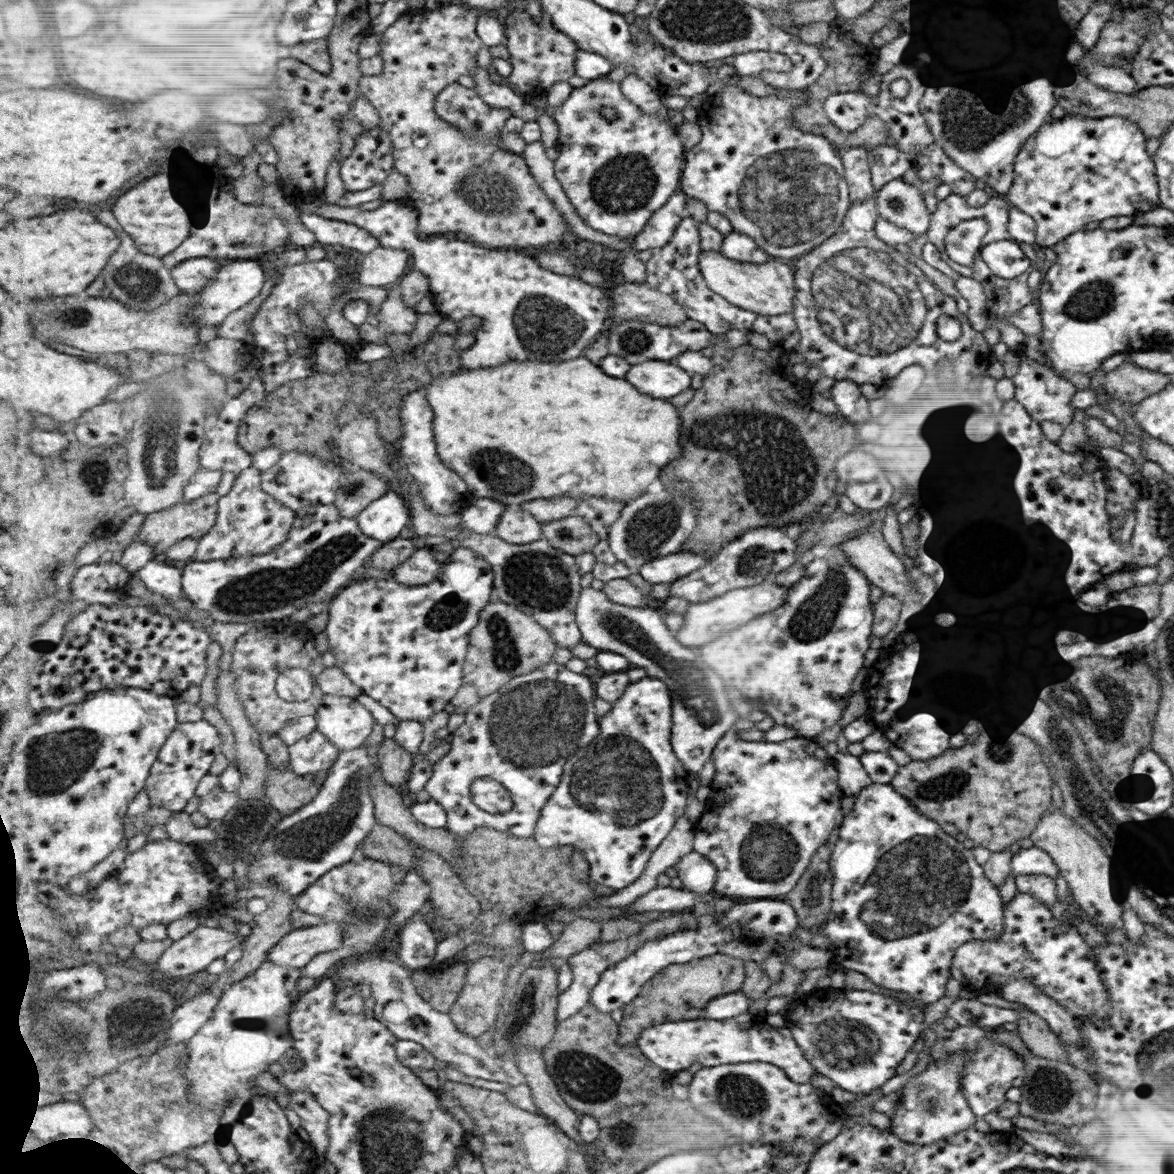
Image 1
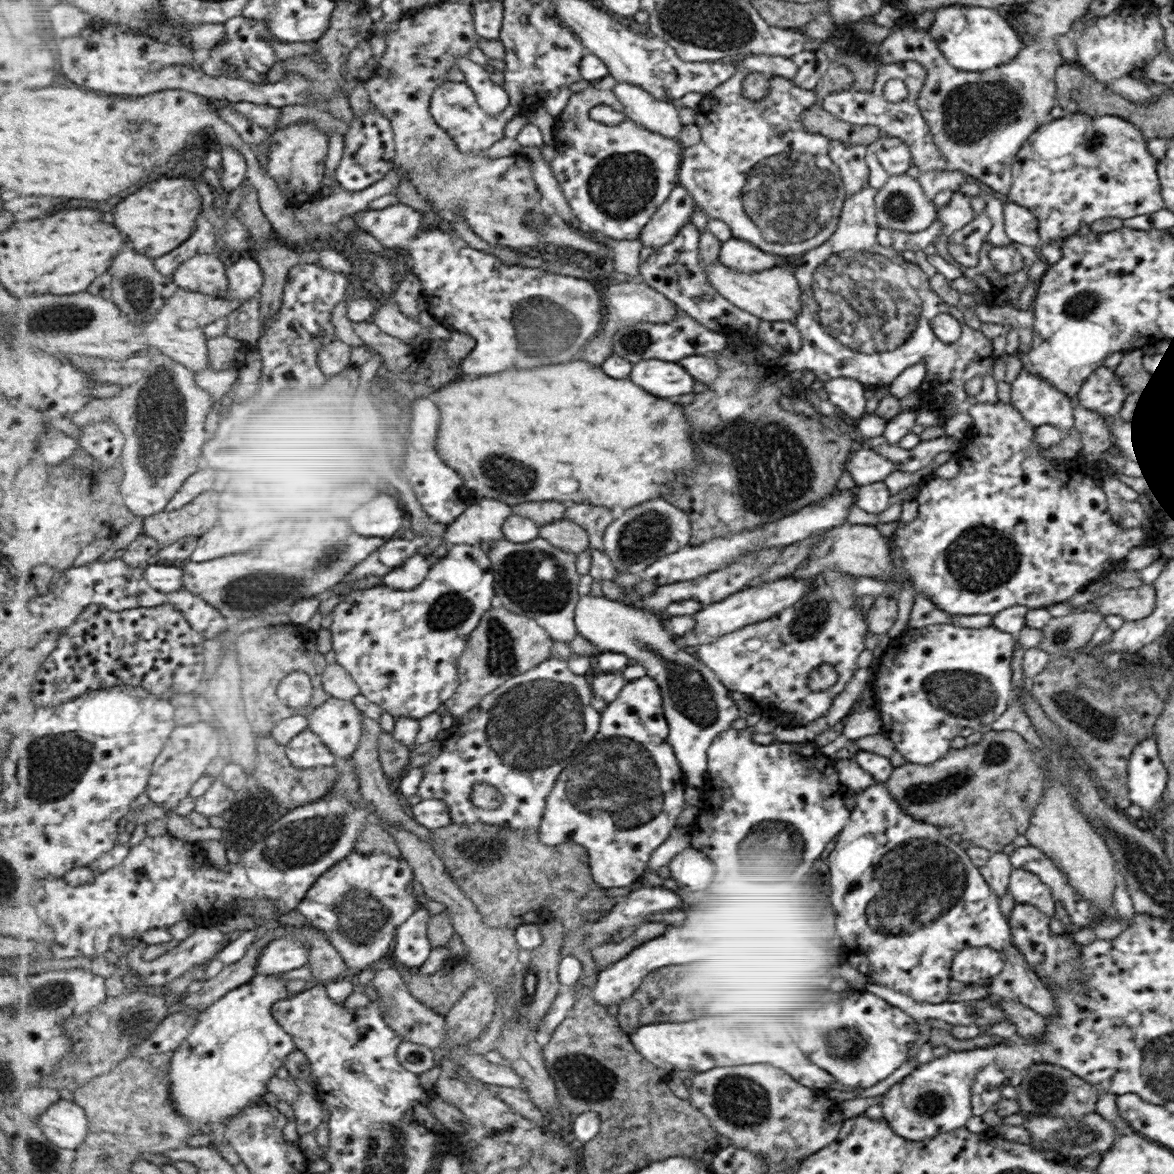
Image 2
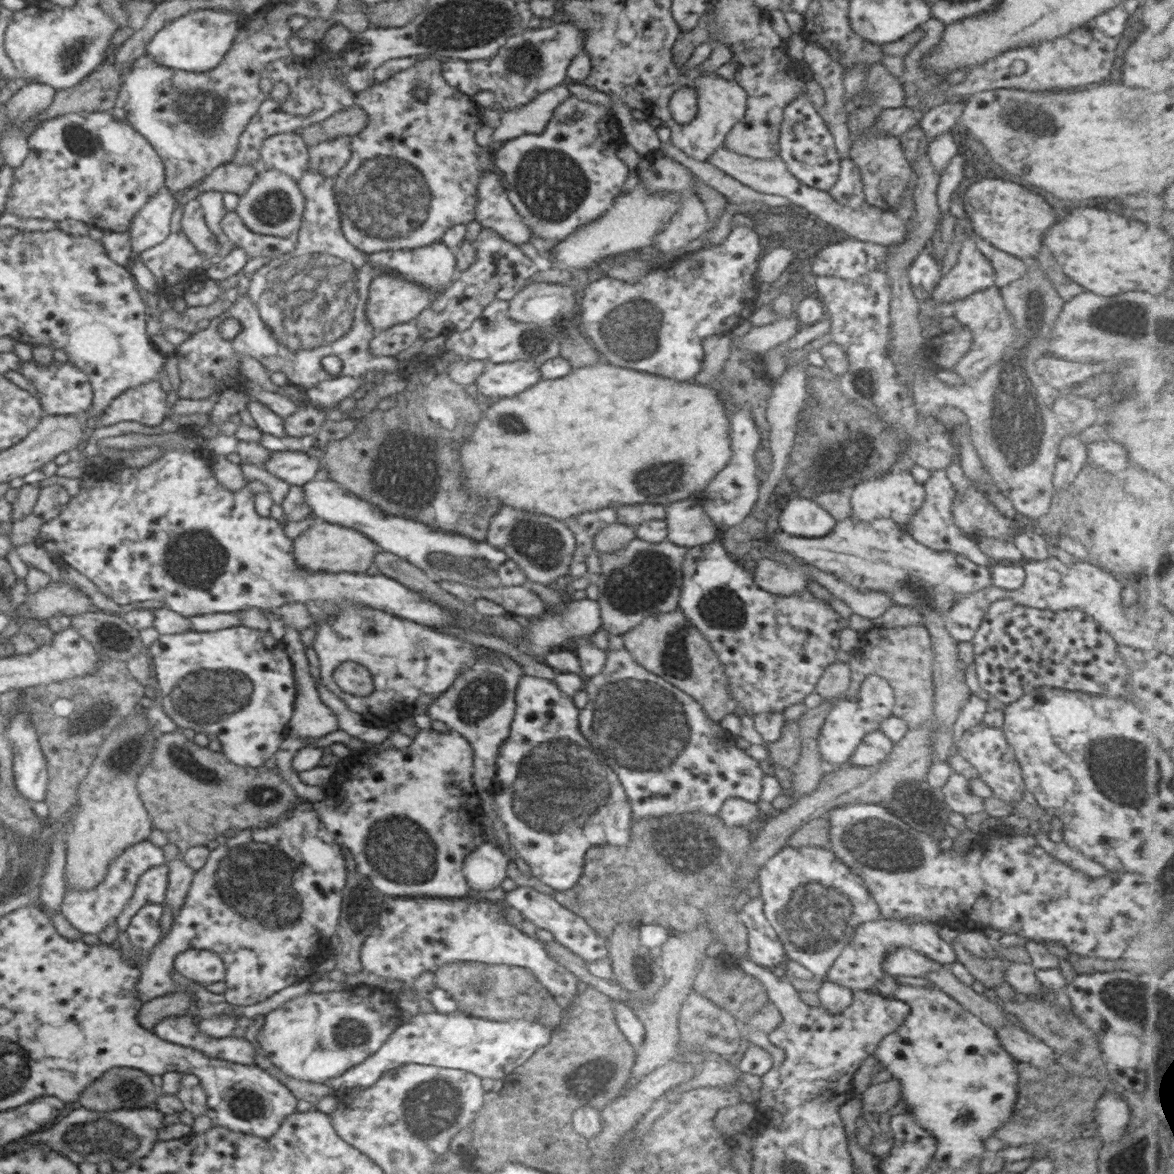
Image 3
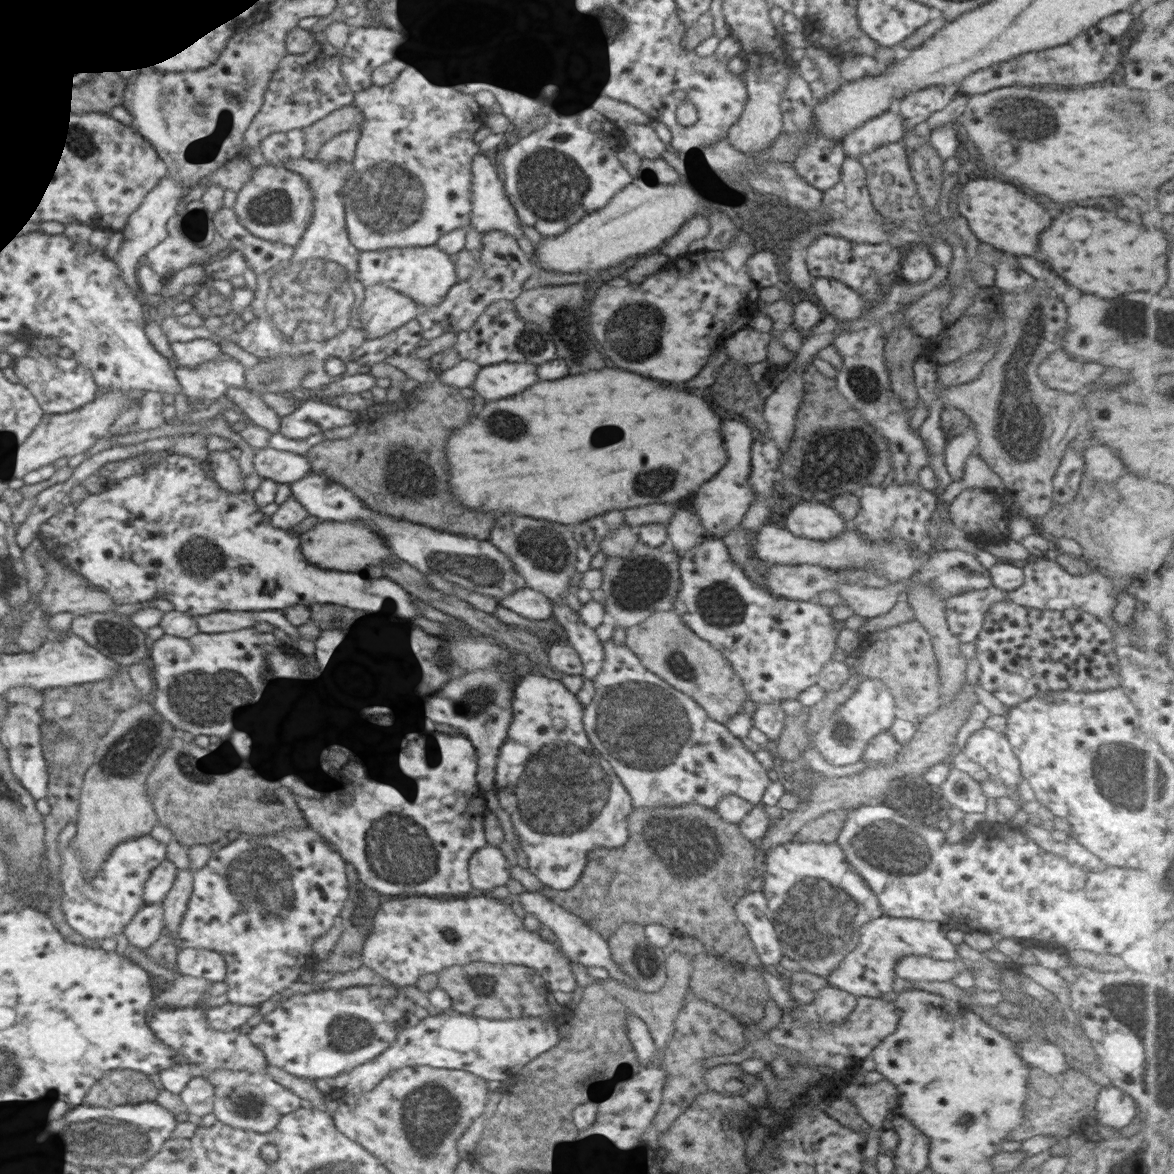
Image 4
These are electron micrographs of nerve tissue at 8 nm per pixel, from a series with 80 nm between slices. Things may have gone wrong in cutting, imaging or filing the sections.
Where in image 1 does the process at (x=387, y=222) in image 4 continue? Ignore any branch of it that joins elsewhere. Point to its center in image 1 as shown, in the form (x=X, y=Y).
(x=786, y=189)

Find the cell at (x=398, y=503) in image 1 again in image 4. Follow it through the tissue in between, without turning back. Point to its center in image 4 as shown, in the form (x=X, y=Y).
(x=813, y=522)

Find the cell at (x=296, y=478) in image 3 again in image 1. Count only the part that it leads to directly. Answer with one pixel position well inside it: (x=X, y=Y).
(x=857, y=466)

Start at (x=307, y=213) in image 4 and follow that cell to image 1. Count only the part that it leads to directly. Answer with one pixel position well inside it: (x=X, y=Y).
(x=901, y=204)

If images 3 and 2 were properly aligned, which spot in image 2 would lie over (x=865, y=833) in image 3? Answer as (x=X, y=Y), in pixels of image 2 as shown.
(x=308, y=833)

